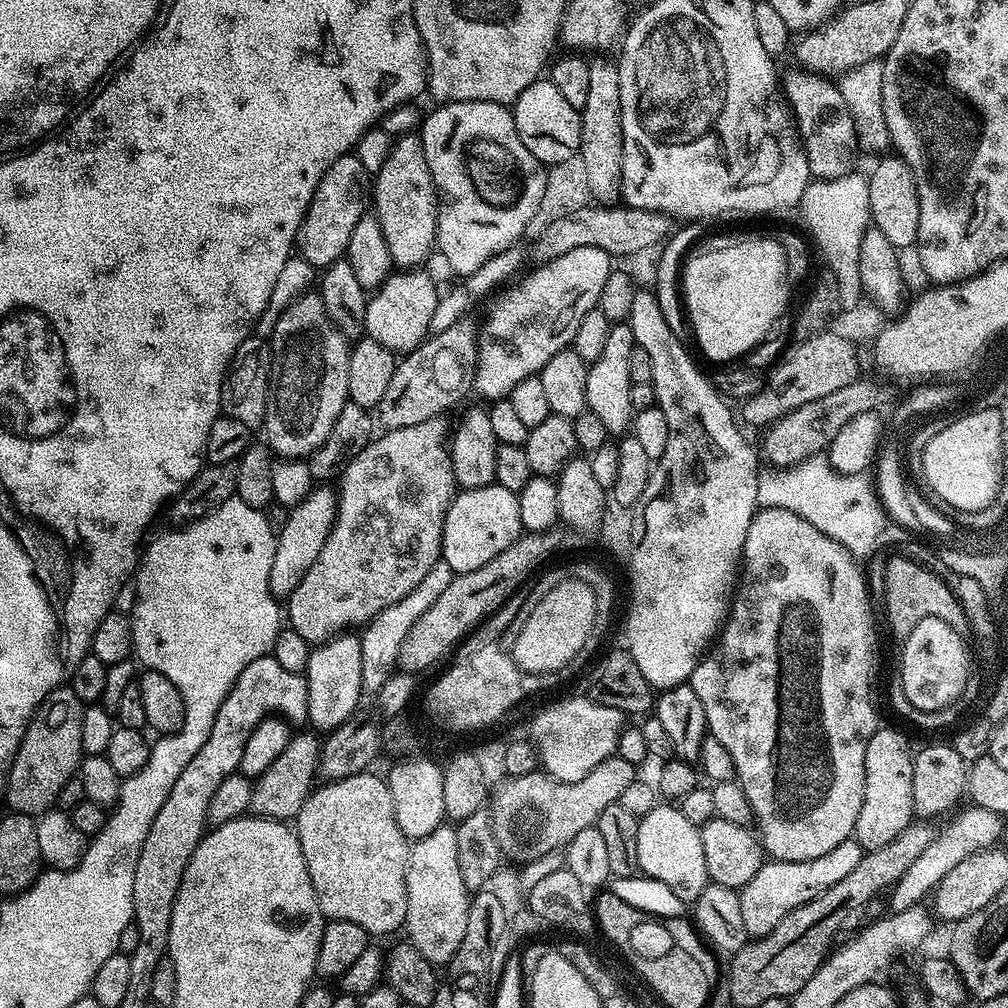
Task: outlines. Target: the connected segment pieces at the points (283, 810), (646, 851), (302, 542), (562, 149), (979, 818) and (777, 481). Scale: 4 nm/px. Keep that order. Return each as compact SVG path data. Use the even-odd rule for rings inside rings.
M300 730L293 734L290 742L286 742L286 750L282 750L282 754L278 754L278 759L264 773L255 777L251 811L268 820L295 821L306 798L314 791L314 785L317 783L316 776L318 777L320 772L321 753L322 740L315 731Z
M657 806L650 814L639 817L638 862L640 872L650 879L657 879L670 887L678 898L694 902L708 885L706 858L702 854L699 827L682 818L679 807ZM668 807L668 808L664 808Z
M316 486L308 493L301 504L294 505L287 513L284 525L279 525L274 550L274 566L270 568L270 588L274 596L286 598L296 589L298 582L306 578L306 570L318 562L318 554L322 554L322 546L326 546L326 538L336 523L338 496L328 486Z
M541 78L526 86L526 90L518 94L510 111L518 138L522 138L522 146L526 146L526 150L530 150L530 154L534 154L541 164L551 166L566 162L566 158L574 158L579 153L582 134L580 113L577 108L570 106L570 102L566 102L566 97L558 91L558 86L552 84L551 79Z
M968 806L961 816L956 817L944 830L942 828L937 833L934 842L926 846L926 850L922 850L918 858L914 858L906 874L902 874L902 878L898 878L898 882L892 885L887 897L889 909L892 912L901 912L917 907L921 903L920 899L924 895L925 899L935 889L936 884L942 882L942 878L946 878L946 874L950 874L950 870L958 866L958 862L962 862L962 858L970 858L976 852L999 845L1004 824L1005 821L998 814L994 814L994 810Z
M823 455L810 456L784 472L786 473L782 476L770 480L761 479L758 486L757 505L764 510L785 508L794 515L801 516L810 526L817 528L829 539L841 544L847 552L850 551L850 546L846 546L846 542L842 541L848 540L852 544L850 516L854 512L842 512L842 482L838 482L838 474L833 471L827 459Z

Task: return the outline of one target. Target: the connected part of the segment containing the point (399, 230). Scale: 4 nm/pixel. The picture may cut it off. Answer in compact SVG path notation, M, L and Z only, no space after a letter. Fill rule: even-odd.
M419 133L397 137L382 170L376 173L373 185L374 214L379 218L393 263L400 268L419 267L433 251L437 232L439 193L426 163L425 148Z

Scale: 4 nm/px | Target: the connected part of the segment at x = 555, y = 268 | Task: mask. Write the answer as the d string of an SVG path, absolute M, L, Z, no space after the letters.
M578 246L578 250L570 250L570 254L562 254L562 258L535 267L532 270L534 272L505 302L502 310L492 318L488 341L485 339L480 348L475 391L480 391L485 396L485 401L502 400L512 393L514 386L522 382L522 378L539 374L548 364L548 360L554 358L554 354L564 351L571 345L574 334L578 334L578 325L581 324L583 316L590 314L590 310L599 305L602 285L606 283L606 276L613 270L613 257L609 256L606 250L594 246Z

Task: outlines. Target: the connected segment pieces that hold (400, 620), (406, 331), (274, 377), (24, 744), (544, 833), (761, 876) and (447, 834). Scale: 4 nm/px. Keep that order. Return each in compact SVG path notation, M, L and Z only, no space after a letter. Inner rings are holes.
M441 559L430 570L430 574L426 574L426 578L422 578L422 582L418 582L418 586L414 586L414 590L410 590L406 598L402 598L402 602L386 606L386 610L382 610L373 620L369 620L359 633L362 646L362 686L365 693L378 694L382 686L386 686L400 659L402 638L406 638L410 626L414 626L414 622L418 622L418 618L422 618L422 614L426 614L426 610L434 606L434 602L438 602L439 596L446 591L446 586L450 586L453 575L450 565Z
M396 270L368 297L364 315L364 332L382 342L391 352L407 354L423 344L430 335L430 318L434 315L438 291L424 270Z
M308 290L286 306L281 313L270 337L270 347L272 374L268 385L268 405L262 432L263 435L268 435L267 447L277 457L307 458L314 450L318 450L318 446L322 446L322 442L326 442L330 426L334 426L342 406L349 403L350 340L333 320L320 292Z
M61 686L51 692L36 708L26 734L8 767L8 808L33 818L55 805L58 790L80 771L80 761L86 753L82 746L82 714L85 704L71 686Z
M615 754L598 762L598 766L594 766L586 778L578 778L578 782L563 784L540 770L505 779L505 784L490 796L490 815L501 853L513 852L530 861L535 856L563 849L578 830L593 827L602 810L617 803L622 790L637 779L637 765Z
M849 838L838 842L834 850L829 850L819 858L810 858L806 862L769 859L760 867L758 874L754 874L754 878L750 878L750 882L746 882L746 886L739 889L742 919L749 937L770 934L770 930L774 930L774 926L778 926L778 922L782 922L786 914L798 910L798 906L818 898L818 894L830 890L830 886L842 882L842 878L846 878L846 874L850 874L850 870L854 870L854 866L862 862L864 853L861 844L855 838Z
M438 827L409 847L404 928L408 932L407 939L429 963L446 966L454 958L458 946L462 946L462 937L466 935L469 899L470 890L466 882L462 882L462 869L458 866L455 827Z

